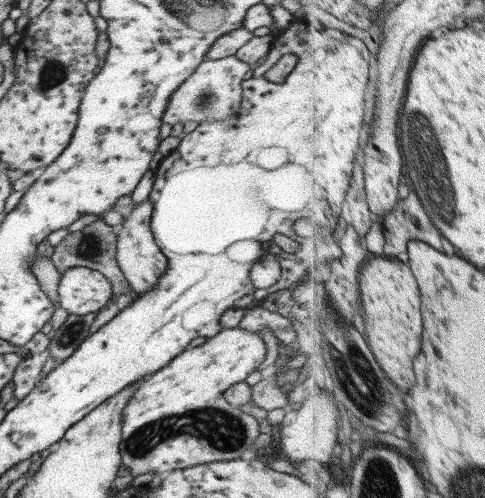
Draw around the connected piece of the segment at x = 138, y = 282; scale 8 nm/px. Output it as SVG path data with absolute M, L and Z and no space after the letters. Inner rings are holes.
M150 200L143 201L131 211L131 215L118 227L118 243L116 246L116 261L134 291L135 296L145 295L147 290L154 288L161 276L165 275L168 258L163 254L159 245L155 242L150 222L153 205Z

